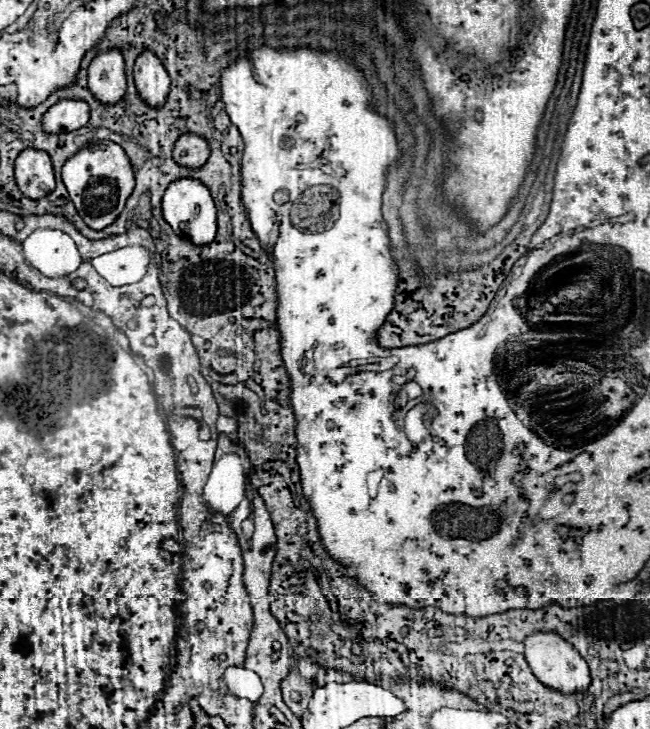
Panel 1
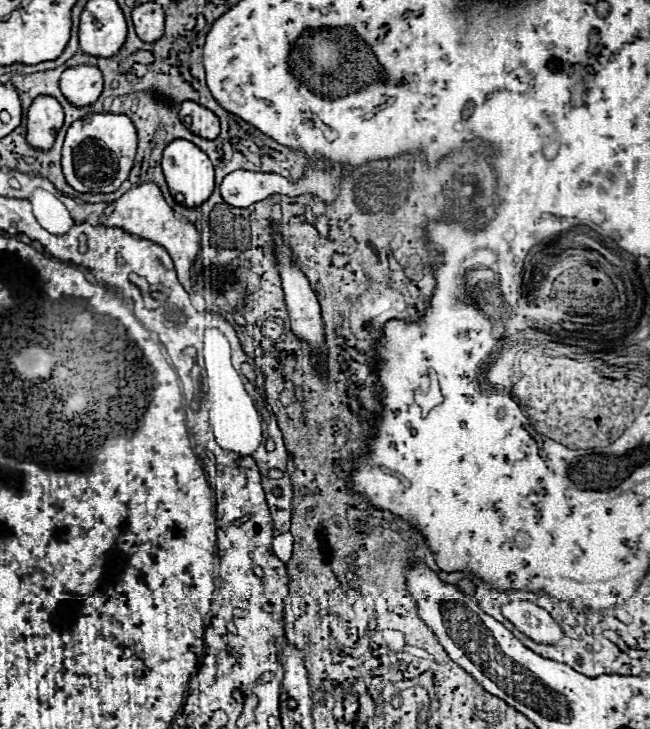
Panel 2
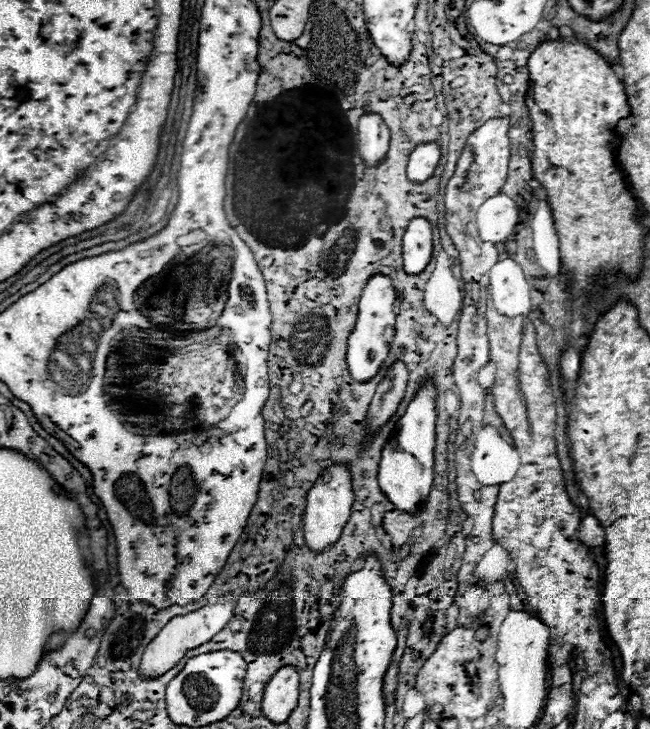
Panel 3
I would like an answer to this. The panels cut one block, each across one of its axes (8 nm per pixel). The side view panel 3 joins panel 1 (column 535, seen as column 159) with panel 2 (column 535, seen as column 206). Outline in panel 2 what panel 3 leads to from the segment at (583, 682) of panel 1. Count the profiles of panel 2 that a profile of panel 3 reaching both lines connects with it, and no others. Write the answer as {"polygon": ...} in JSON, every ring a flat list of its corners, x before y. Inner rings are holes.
{"polygon":[[506,602,502,614,534,642,558,644,564,638,562,628,550,618,550,614,532,602]]}

